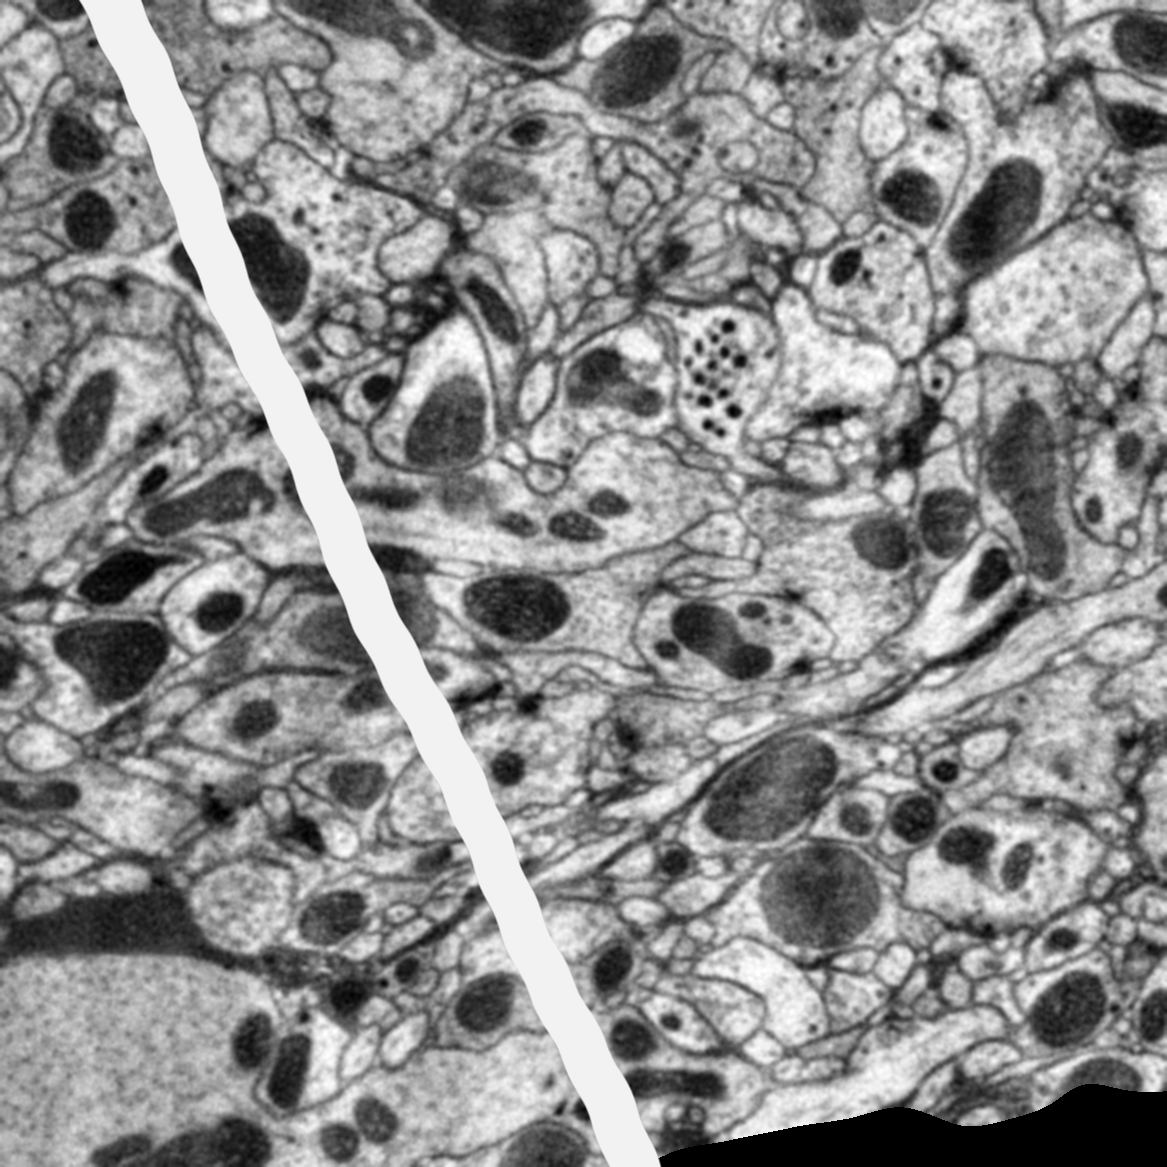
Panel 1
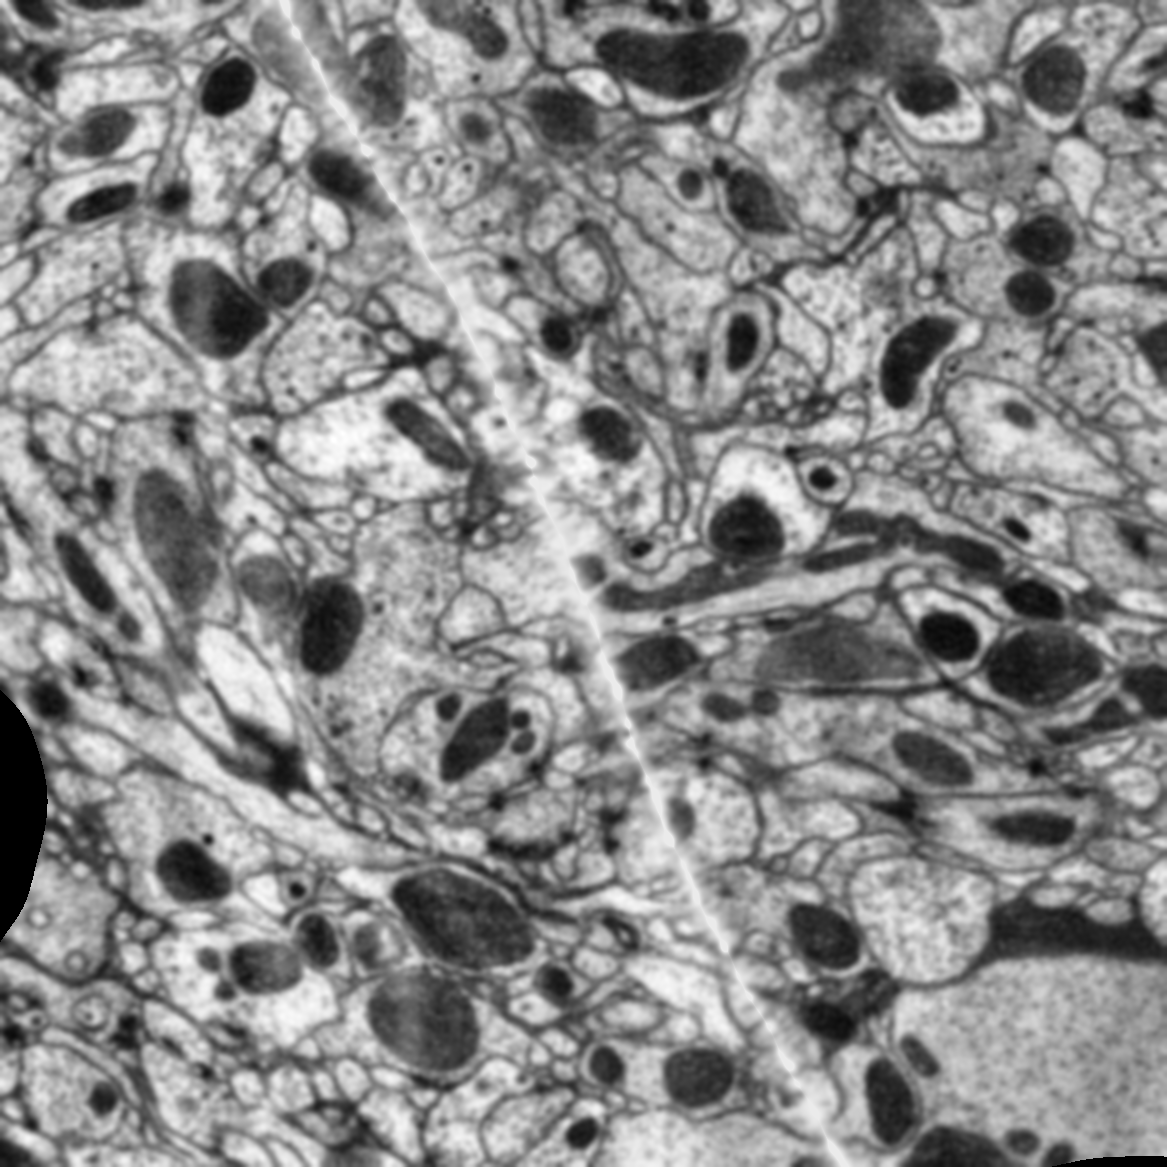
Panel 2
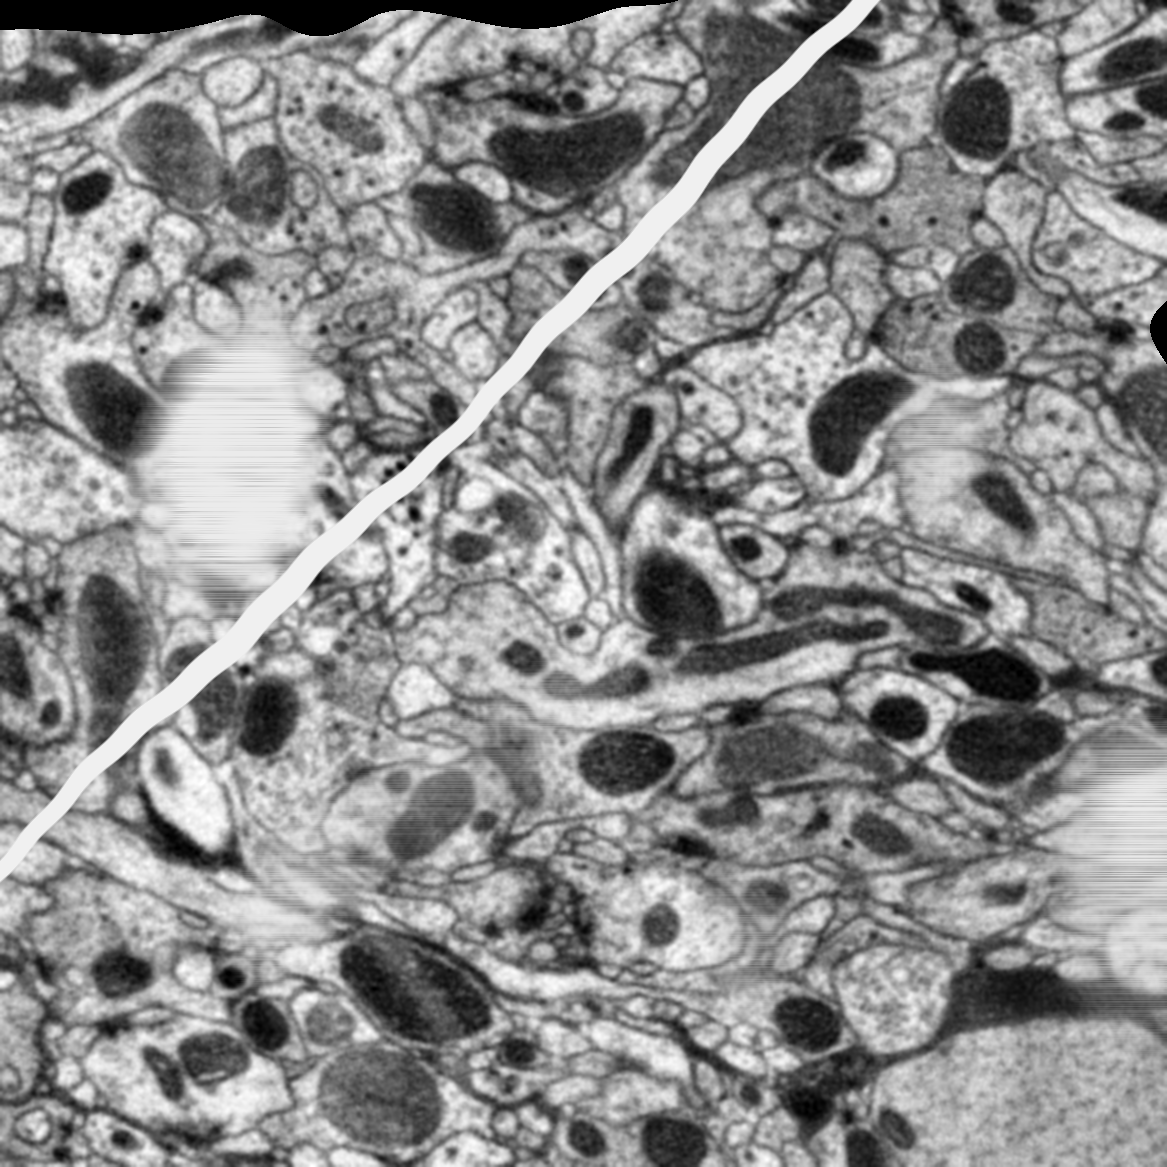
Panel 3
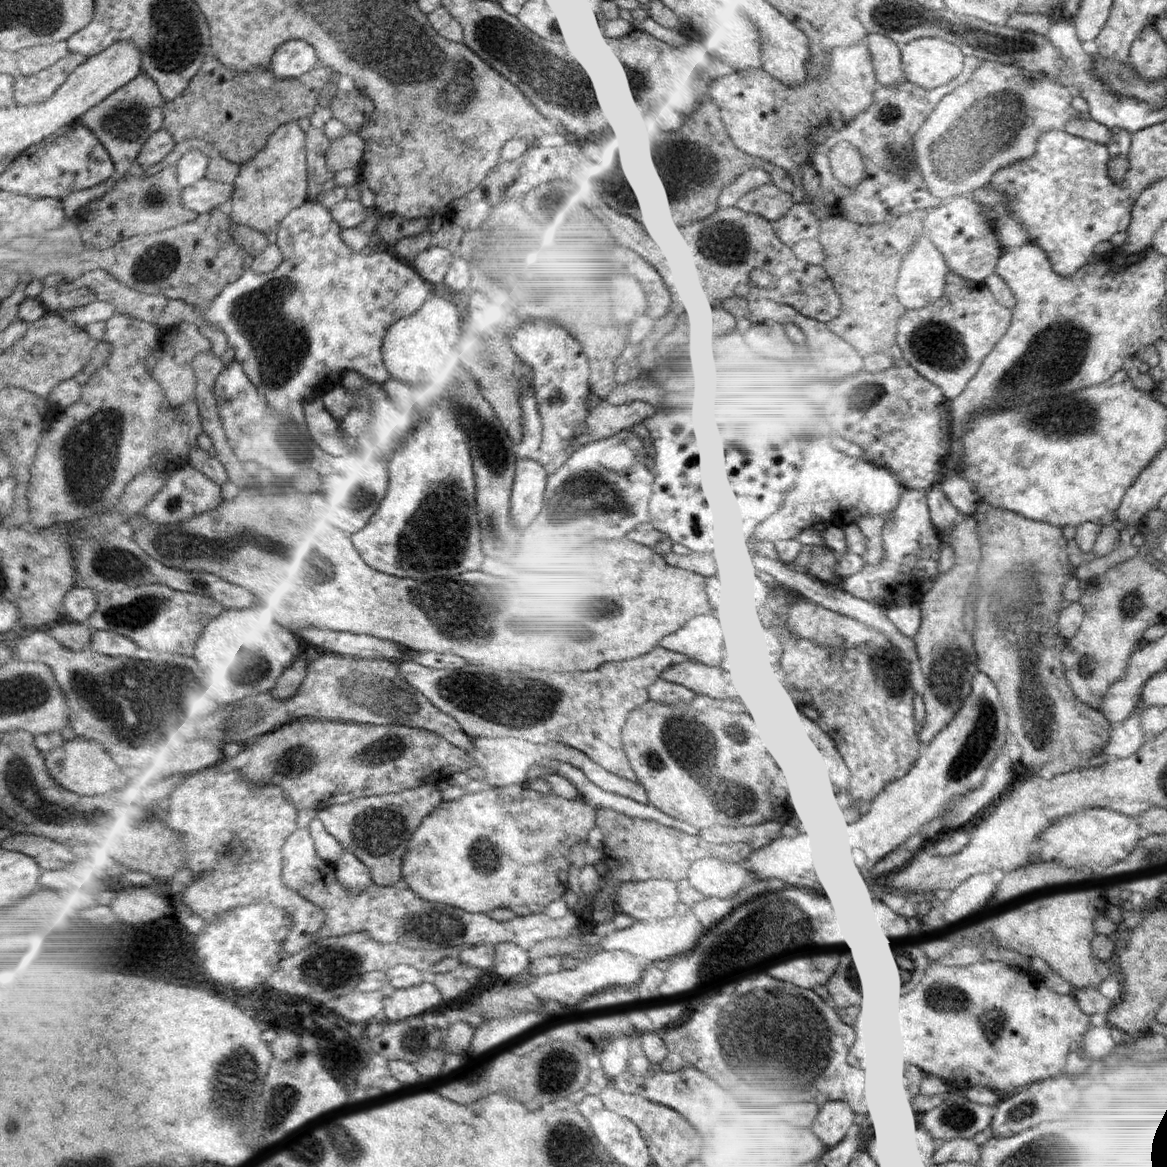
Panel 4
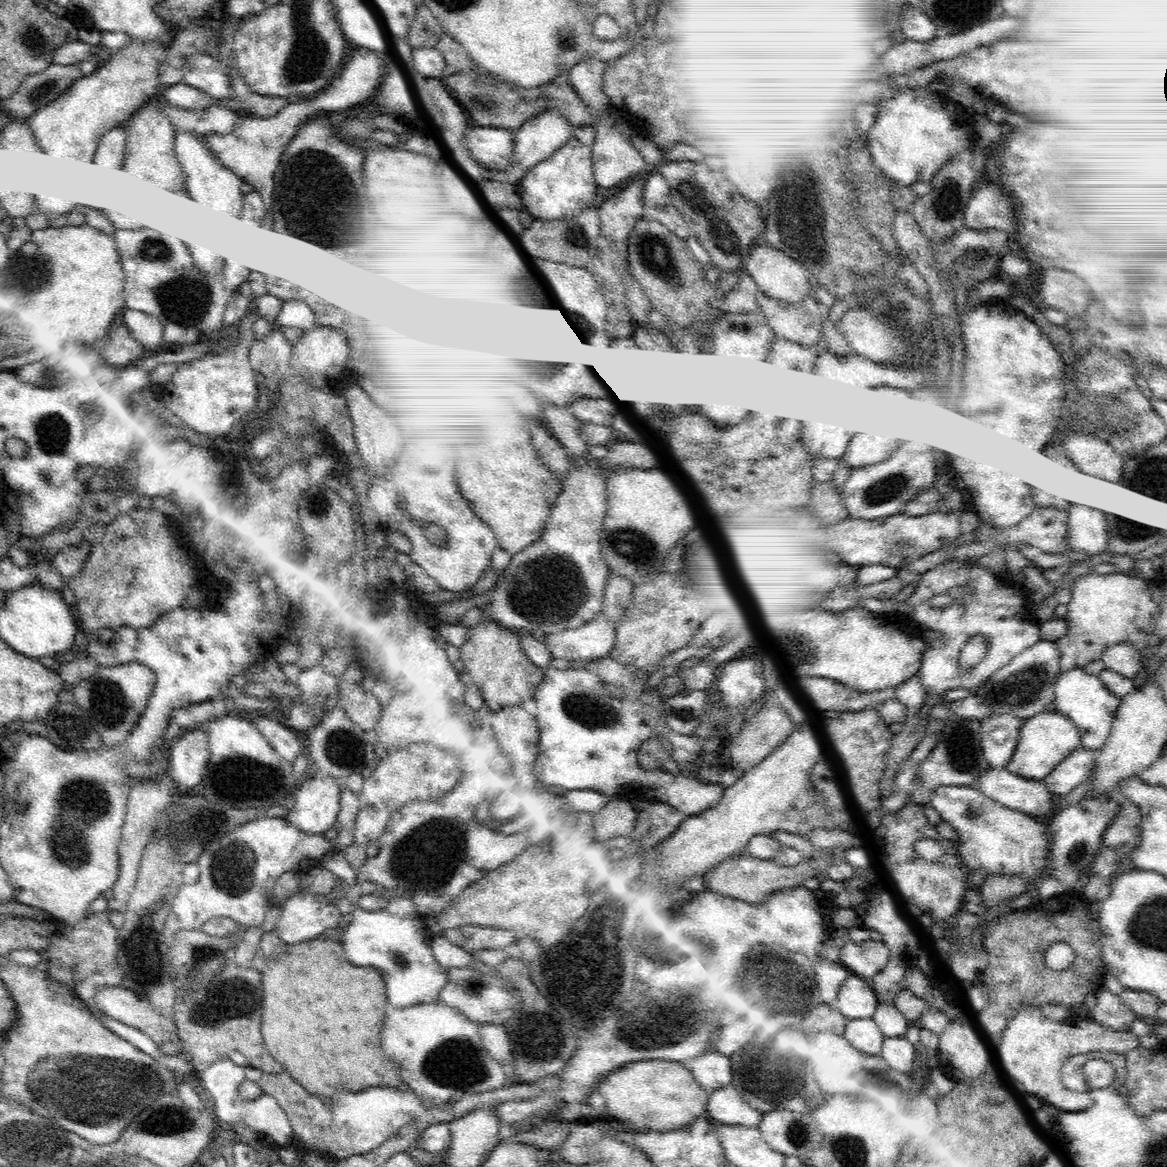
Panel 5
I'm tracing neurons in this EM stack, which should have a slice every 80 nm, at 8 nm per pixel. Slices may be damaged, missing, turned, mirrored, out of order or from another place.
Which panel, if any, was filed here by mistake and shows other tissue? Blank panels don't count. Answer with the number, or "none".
5

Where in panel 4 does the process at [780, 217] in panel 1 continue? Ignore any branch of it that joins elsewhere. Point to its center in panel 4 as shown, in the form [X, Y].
[766, 339]

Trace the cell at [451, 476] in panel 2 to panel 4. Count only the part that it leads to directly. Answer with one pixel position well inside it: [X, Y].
[834, 489]

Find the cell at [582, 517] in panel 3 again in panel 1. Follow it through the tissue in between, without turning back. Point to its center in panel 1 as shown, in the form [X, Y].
[540, 339]

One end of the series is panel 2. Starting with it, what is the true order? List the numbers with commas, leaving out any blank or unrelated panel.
2, 3, 1, 4

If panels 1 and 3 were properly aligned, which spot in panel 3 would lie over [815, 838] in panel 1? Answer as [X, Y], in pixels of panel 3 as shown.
[371, 1041]

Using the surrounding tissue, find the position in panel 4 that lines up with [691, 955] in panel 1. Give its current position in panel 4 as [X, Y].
[642, 1072]

